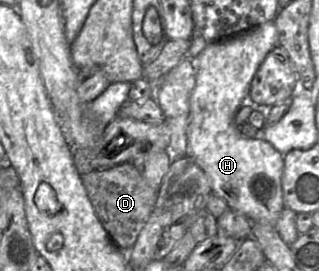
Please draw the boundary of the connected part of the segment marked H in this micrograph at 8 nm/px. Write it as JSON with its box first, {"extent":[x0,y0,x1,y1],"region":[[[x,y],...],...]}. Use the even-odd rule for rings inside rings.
{"extent":[187,21,284,223],"region":[[[274,21],[265,22],[251,30],[230,38],[208,42],[195,59],[196,83],[190,97],[187,121],[187,156],[191,157],[207,175],[212,193],[221,197],[227,206],[244,214],[251,222],[276,223],[284,210],[282,174],[284,155],[264,139],[248,139],[241,135],[234,116],[244,103],[254,105],[248,98],[251,81],[268,53],[278,45]]]}

